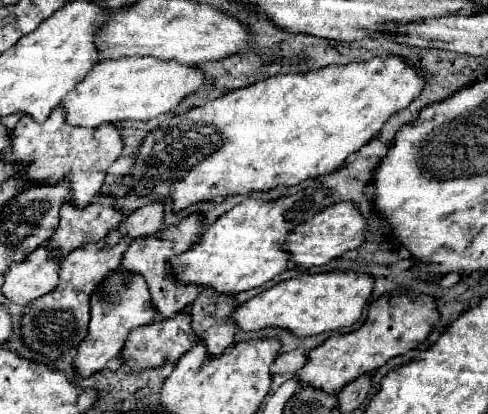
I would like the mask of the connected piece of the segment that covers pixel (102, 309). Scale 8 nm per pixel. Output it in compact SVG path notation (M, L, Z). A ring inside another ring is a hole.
M116 269L110 273L92 293L90 297L90 325L86 339L78 345L78 355L74 365L82 377L88 377L106 367L106 363L120 355L130 331L138 329L140 325L152 323L158 319L158 309L150 299L150 291L146 281L138 273L124 273Z

